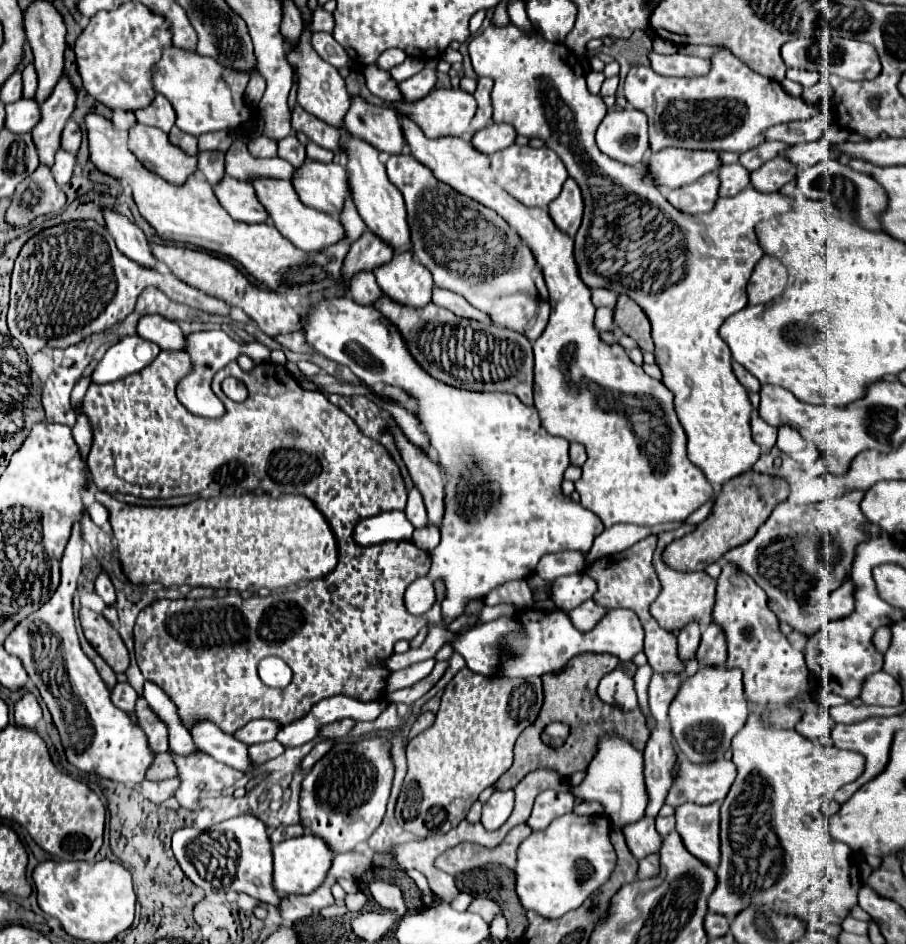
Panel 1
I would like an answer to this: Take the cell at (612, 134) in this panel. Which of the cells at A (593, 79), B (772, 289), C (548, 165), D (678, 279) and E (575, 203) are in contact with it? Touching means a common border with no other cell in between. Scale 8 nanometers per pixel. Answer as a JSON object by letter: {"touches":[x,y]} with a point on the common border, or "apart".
{"A":"apart","B":"apart","C":"apart","D":{"touches":[603,152]},"E":"apart"}

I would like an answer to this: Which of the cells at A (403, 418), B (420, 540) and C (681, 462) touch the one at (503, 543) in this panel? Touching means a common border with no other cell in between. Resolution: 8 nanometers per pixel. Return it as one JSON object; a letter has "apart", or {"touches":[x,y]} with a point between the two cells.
{"A":{"touches":[422,430]},"B":{"touches":[439,540]},"C":{"touches":[546,429]}}

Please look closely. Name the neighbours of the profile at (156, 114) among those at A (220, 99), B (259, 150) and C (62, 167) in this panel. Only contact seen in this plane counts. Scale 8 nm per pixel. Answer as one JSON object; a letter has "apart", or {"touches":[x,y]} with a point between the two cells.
{"A":{"touches":[171,105]},"B":"apart","C":"apart"}

